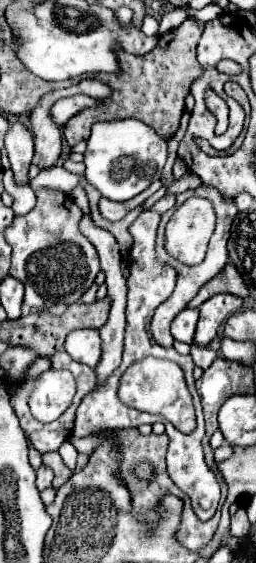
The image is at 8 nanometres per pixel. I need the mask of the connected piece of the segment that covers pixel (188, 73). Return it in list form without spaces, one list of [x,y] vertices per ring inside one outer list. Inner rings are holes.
[[[187,17],[177,29],[171,31],[171,37],[169,35],[161,37],[159,45],[145,57],[135,57],[127,51],[117,51],[119,75],[105,75],[105,73],[91,75],[99,81],[111,83],[111,87],[115,89],[113,97],[105,99],[101,107],[87,109],[71,117],[69,123],[65,125],[67,143],[75,147],[81,139],[87,139],[91,125],[97,121],[113,121],[113,119],[127,119],[127,117],[141,119],[143,123],[153,127],[161,137],[171,139],[179,129],[179,119],[185,111],[185,97],[189,95],[191,83],[203,73],[203,67],[195,57],[199,37],[201,37],[199,23]]]

